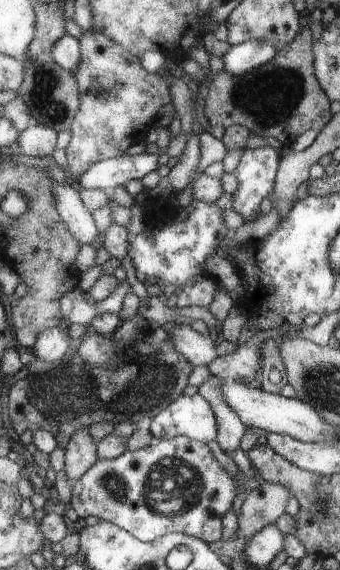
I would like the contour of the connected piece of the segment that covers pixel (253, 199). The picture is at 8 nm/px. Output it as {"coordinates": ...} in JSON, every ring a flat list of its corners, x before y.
{"coordinates":[[266,146,246,149,234,173,239,186,232,196,232,210,243,217,243,225,261,216,260,203,274,191,279,167,276,149]]}

